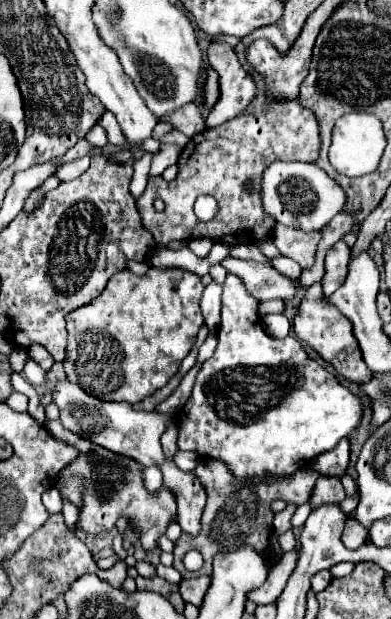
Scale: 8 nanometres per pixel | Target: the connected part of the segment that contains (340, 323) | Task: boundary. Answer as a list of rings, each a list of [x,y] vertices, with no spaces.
[[[313,284],[307,290],[307,294],[293,318],[293,330],[301,342],[311,346],[325,362],[331,362],[335,366],[335,370],[341,376],[345,376],[347,380],[357,382],[357,384],[367,384],[373,378],[373,372],[367,370],[367,364],[363,362],[361,350],[355,342],[351,322],[347,322],[347,318],[343,314],[339,314],[339,310],[335,310],[333,306],[321,302],[321,292],[319,292],[317,284]]]

